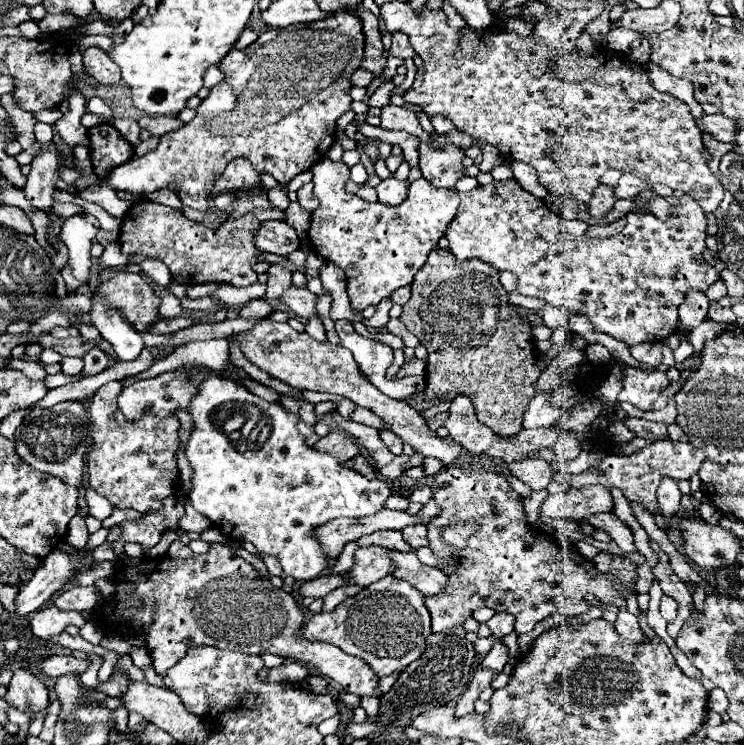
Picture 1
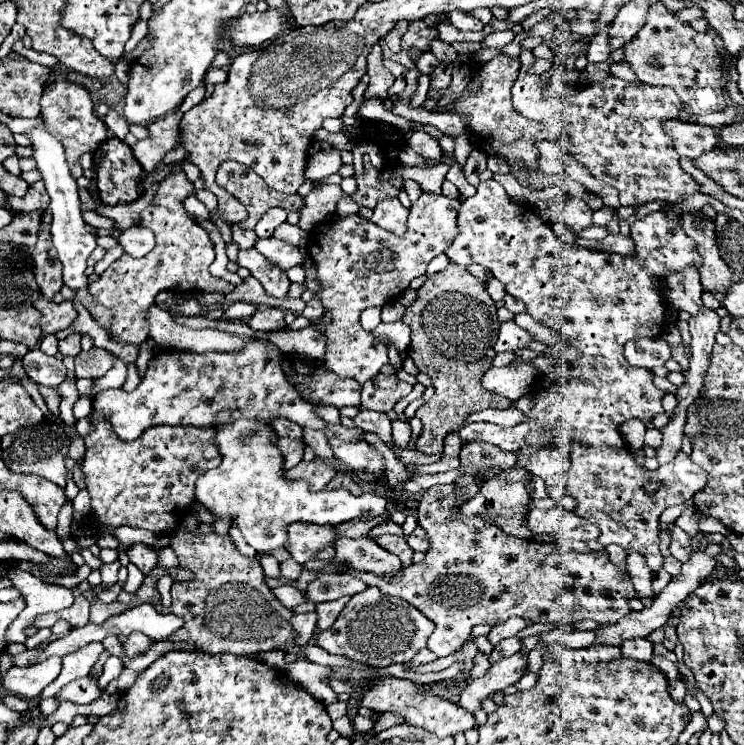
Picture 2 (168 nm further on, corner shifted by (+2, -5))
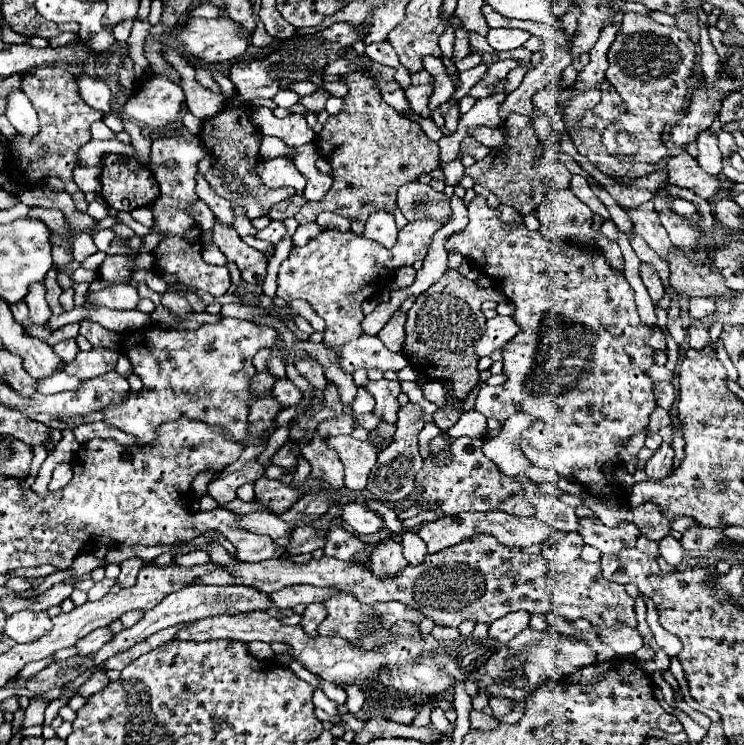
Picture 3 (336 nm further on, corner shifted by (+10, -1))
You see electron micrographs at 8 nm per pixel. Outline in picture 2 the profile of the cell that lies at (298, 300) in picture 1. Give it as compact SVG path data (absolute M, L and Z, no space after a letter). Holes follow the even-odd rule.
M256 248L240 250L236 262L238 266L244 266L252 272L252 276L264 286L266 294L276 296L276 298L286 298L286 292L290 286L286 272L280 266L268 262Z

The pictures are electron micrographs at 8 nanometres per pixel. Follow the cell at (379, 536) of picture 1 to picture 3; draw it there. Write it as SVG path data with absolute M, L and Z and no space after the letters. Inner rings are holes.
M388 538L388 540L380 540L376 544L376 548L372 550L372 556L370 556L370 564L372 564L374 576L386 578L386 576L396 574L396 570L402 570L408 562L402 556L402 544Z

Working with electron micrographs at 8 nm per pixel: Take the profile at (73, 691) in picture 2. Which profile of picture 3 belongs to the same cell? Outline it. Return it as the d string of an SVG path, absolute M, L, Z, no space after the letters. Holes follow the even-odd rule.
M32 698L30 706L26 708L26 718L22 722L22 726L40 726L44 722L44 710L46 710L46 702Z

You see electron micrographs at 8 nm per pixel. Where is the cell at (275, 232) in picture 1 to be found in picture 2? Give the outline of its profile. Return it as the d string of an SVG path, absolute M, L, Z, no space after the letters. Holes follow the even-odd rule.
M232 224L232 238L234 238L234 242L236 242L242 250L254 248L254 242L258 240L258 236L256 236L254 230L244 230L244 228L240 228L238 224Z

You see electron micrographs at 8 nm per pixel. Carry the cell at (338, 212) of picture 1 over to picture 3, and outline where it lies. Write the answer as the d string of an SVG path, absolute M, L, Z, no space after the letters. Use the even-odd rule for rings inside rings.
M428 216L414 220L398 232L398 240L392 248L378 246L378 242L368 240L364 234L354 234L352 230L324 230L306 246L294 248L286 262L282 262L278 274L278 296L288 302L294 298L302 298L312 304L314 312L326 322L322 344L336 352L338 364L344 372L352 374L358 368L392 368L398 372L408 364L406 356L394 354L386 346L382 348L378 336L368 336L362 332L364 314L360 304L374 298L376 292L380 292L382 282L386 282L394 270L402 266L412 266L416 260L424 260L430 250L432 236L442 226L444 224L440 220Z

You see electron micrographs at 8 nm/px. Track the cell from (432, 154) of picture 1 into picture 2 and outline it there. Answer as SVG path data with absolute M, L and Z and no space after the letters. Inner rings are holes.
M488 180L488 182L480 184L480 186L478 186L478 192L476 192L472 198L462 200L462 208L460 208L460 214L458 214L458 226L460 226L460 234L456 236L456 240L454 240L454 242L450 244L450 248L446 250L448 260L454 262L454 264L460 264L460 266L464 266L464 268L470 266L470 264L480 264L480 266L484 266L486 270L490 270L490 272L494 274L494 278L498 278L498 280L504 284L504 288L506 288L506 292L508 292L510 296L514 296L514 298L518 298L518 300L522 300L522 302L526 304L528 314L530 314L536 322L540 322L540 324L544 324L544 326L550 326L552 330L564 334L564 336L568 338L568 342L564 342L564 346L566 346L566 344L576 346L576 350L580 352L580 356L572 362L574 384L566 384L566 380L568 380L568 374L566 374L566 372L550 372L550 374L540 376L538 382L536 382L536 388L534 388L534 406L532 406L532 410L526 412L526 416L528 416L530 420L540 420L542 446L566 448L566 452L568 452L568 456L570 456L568 486L574 488L574 498L578 500L576 514L582 516L582 518L586 518L588 522L592 522L592 524L596 524L596 526L600 528L602 534L600 534L598 542L600 542L602 546L618 544L618 546L622 546L622 548L634 550L634 552L638 552L640 556L646 558L646 564L648 564L648 568L650 568L652 572L658 572L658 570L662 568L662 564L664 564L664 558L662 558L660 552L658 552L658 520L660 520L660 514L662 514L668 506L684 504L684 502L690 500L698 490L702 490L702 486L706 484L706 472L702 472L702 468L696 466L696 464L690 460L690 456L685 454L683 451L678 452L676 458L672 460L672 462L660 466L655 471L646 470L646 468L642 468L642 466L636 466L636 460L632 458L630 450L624 448L626 442L624 442L624 438L622 438L622 434L620 434L620 426L622 426L626 420L638 418L638 420L642 420L642 422L650 422L650 420L654 420L656 414L664 412L664 410L662 410L662 398L664 398L664 392L660 392L660 390L654 386L654 374L652 374L652 370L630 366L628 360L624 358L624 344L626 344L628 340L638 340L638 338L656 338L656 336L660 336L660 334L664 332L662 326L664 326L664 322L666 322L666 302L664 302L664 298L656 292L656 288L654 288L654 280L664 278L668 272L684 270L686 264L688 264L688 266L698 266L698 264L702 262L702 258L698 256L698 250L696 250L692 238L688 238L688 236L684 234L684 230L680 228L680 222L678 222L678 220L676 220L676 222L670 222L670 220L666 218L666 210L664 210L664 212L658 210L658 212L646 216L644 220L636 220L636 222L632 224L632 238L634 238L634 244L636 244L636 256L634 256L634 258L626 258L626 256L620 256L620 254L594 252L594 250L580 248L580 246L576 246L576 244L568 246L568 244L562 244L562 242L556 238L556 234L550 230L550 226L544 224L544 222L538 218L538 214L534 212L534 208L520 206L520 204L512 202L512 200L506 196L506 190L504 190L498 182L494 182L494 180ZM646 480L660 482L662 488L660 488L654 496L648 496L648 494L642 490L642 484L644 484Z

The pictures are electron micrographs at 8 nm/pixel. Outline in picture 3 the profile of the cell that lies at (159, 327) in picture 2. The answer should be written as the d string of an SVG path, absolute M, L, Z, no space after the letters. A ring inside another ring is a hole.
M116 286L116 288L104 288L98 292L88 292L86 302L94 302L100 306L106 306L110 310L136 310L140 296L136 286Z

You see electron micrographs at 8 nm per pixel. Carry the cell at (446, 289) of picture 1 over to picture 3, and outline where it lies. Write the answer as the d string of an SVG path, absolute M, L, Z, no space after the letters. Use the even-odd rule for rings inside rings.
M448 268L444 276L436 284L432 284L426 292L422 292L416 298L414 306L408 310L408 318L404 324L406 328L404 356L418 374L424 374L426 378L444 384L446 404L432 414L434 422L442 432L454 426L460 414L464 412L464 408L454 406L454 400L464 404L468 398L468 386L472 390L478 384L480 378L476 366L478 354L474 348L478 344L478 338L482 338L482 330L486 328L486 318L480 306L484 300L498 300L498 298L504 298L504 294L496 292L496 288L478 288L476 282L462 276L458 270Z

